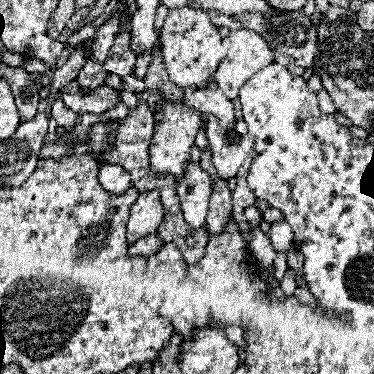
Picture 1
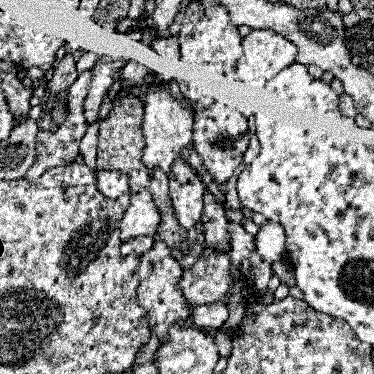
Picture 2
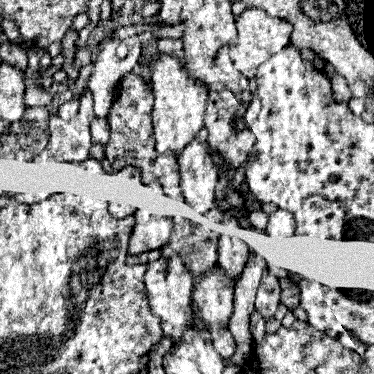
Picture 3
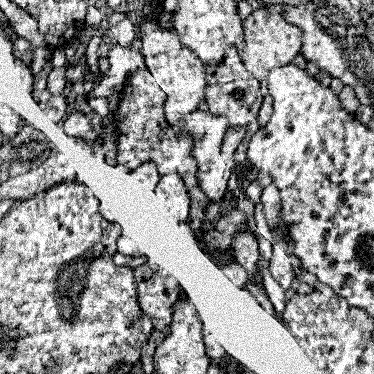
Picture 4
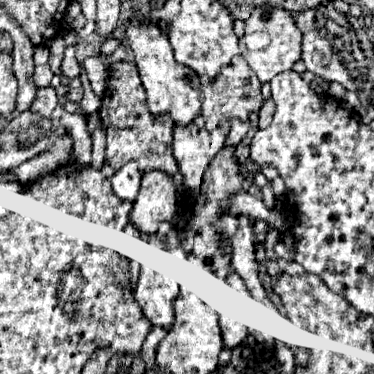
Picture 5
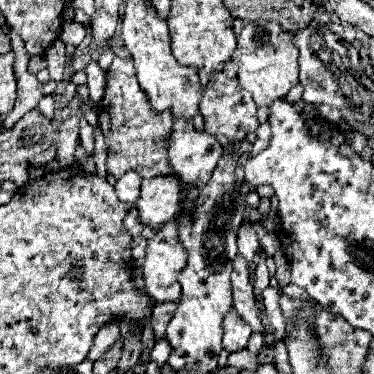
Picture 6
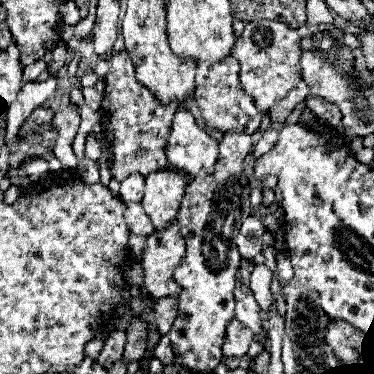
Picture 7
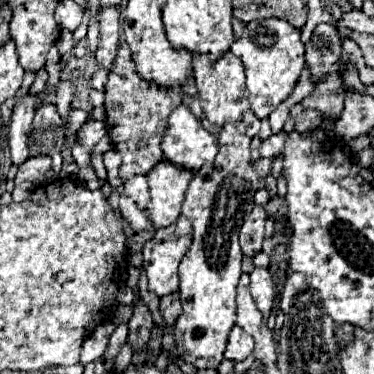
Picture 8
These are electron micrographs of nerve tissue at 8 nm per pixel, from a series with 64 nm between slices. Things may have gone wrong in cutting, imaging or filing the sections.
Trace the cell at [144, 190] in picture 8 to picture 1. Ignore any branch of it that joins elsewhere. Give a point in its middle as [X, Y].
[116, 180]

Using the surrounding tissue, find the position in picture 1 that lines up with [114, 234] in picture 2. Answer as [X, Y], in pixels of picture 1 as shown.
[120, 232]

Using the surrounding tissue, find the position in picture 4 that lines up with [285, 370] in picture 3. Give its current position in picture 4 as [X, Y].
[302, 335]

